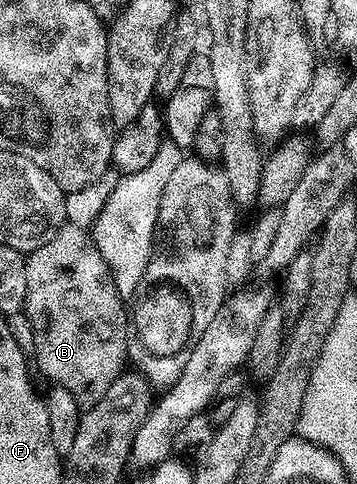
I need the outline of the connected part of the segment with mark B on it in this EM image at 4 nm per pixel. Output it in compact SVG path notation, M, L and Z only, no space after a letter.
M69 223L55 229L45 243L32 249L26 257L26 278L28 295L24 317L30 320L34 332L32 357L38 360L39 371L47 377L47 382L68 387L79 406L100 403L125 366L122 364L126 361L128 305L116 291L108 263L104 263L104 255L100 255L93 236L85 228Z

